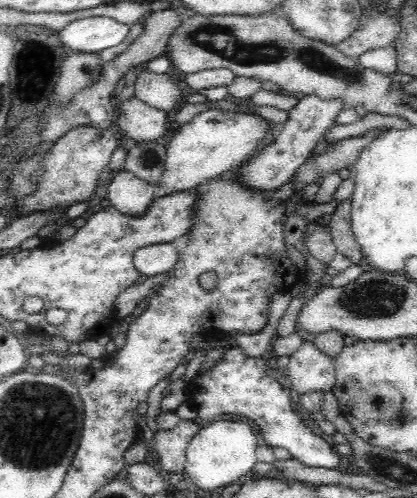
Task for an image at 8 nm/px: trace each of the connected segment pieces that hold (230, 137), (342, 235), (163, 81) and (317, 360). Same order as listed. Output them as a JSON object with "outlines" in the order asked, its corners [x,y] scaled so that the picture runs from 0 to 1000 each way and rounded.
{"outlines":[[[[501,219],[470,229],[456,245],[432,255],[398,291],[393,345],[384,365],[374,365],[374,378],[403,378],[408,388],[432,388],[532,351],[561,333],[576,333],[595,309],[614,301],[614,289],[643,261],[645,247],[619,231],[573,223]]],[[[842,398],[811,410],[784,462],[794,468],[808,508],[835,516],[844,524],[844,532],[856,532],[873,518],[873,510],[863,504],[863,492],[849,480],[842,462]]],[[[343,141],[329,151],[324,165],[324,195],[343,201],[379,221],[417,221],[422,205],[432,201],[429,167],[403,147],[376,149]]],[[[729,687],[712,707],[695,713],[686,745],[703,771],[700,785],[715,793],[791,787],[806,759],[799,721],[767,709],[743,687]]]]}

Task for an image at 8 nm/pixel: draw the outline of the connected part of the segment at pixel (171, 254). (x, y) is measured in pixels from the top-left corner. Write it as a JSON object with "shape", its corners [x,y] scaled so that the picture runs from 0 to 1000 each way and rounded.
{"shape":[[[408,488],[362,492],[321,506],[321,532],[345,556],[403,548],[424,530],[422,498]]]}

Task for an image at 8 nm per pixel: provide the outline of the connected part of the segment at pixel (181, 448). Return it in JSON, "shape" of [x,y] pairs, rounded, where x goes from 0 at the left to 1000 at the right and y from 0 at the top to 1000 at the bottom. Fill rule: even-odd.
{"shape":[[[432,841],[408,863],[374,863],[369,902],[381,918],[374,936],[393,954],[444,942],[446,900],[480,855],[460,843]]]}

